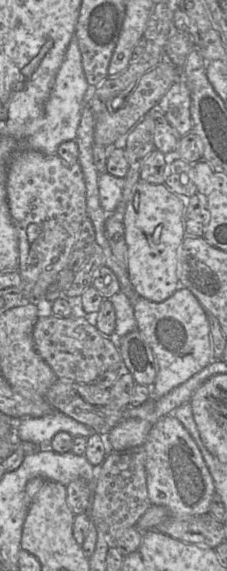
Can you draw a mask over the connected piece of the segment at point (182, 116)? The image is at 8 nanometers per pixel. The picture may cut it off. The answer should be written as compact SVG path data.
M183 79L175 81L157 104L157 109L180 137L192 131L190 104L190 93Z

